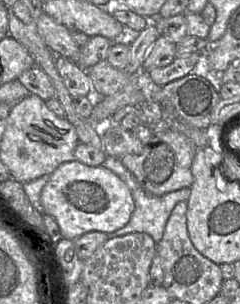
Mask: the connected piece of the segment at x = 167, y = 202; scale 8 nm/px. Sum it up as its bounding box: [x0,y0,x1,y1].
[102,156,190,244]

